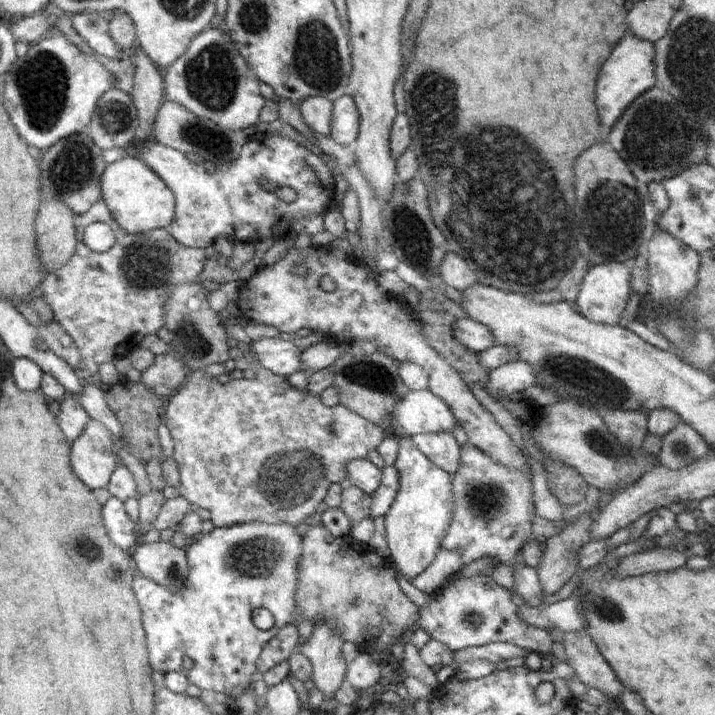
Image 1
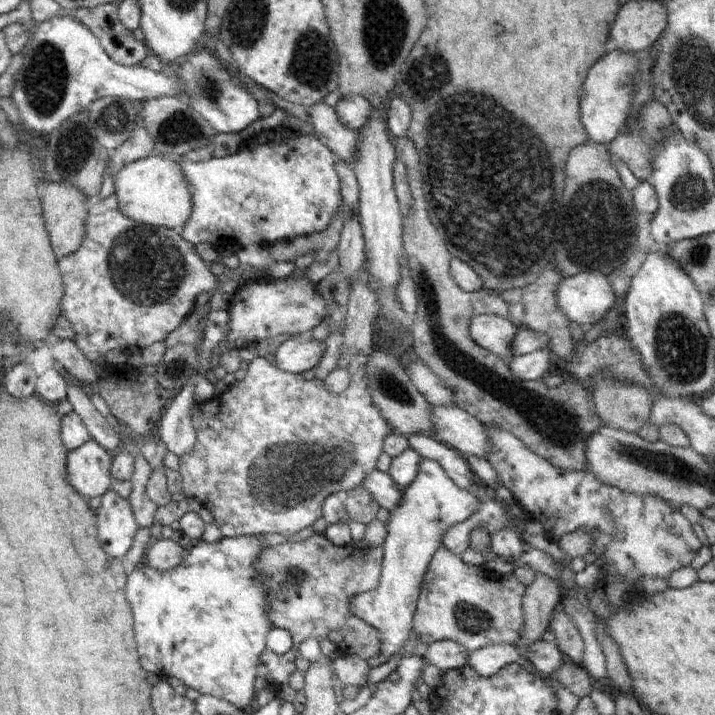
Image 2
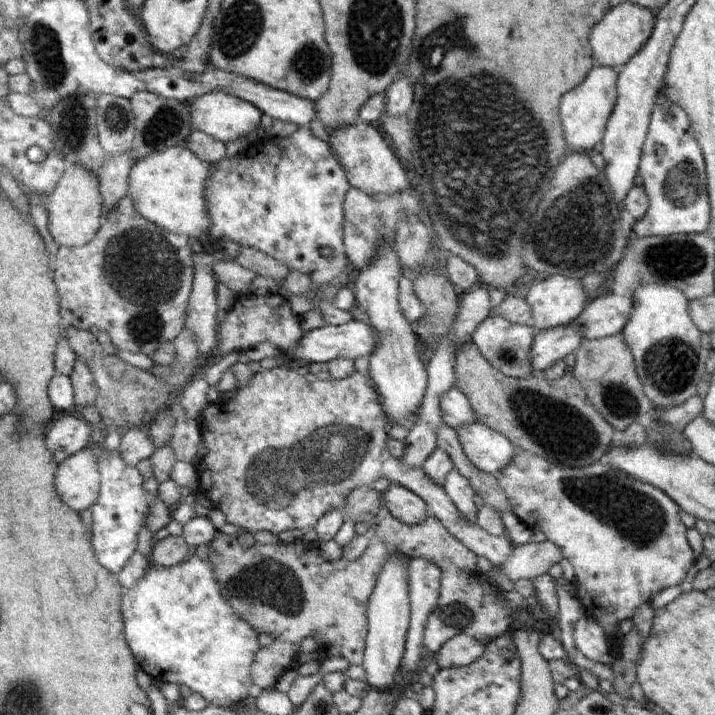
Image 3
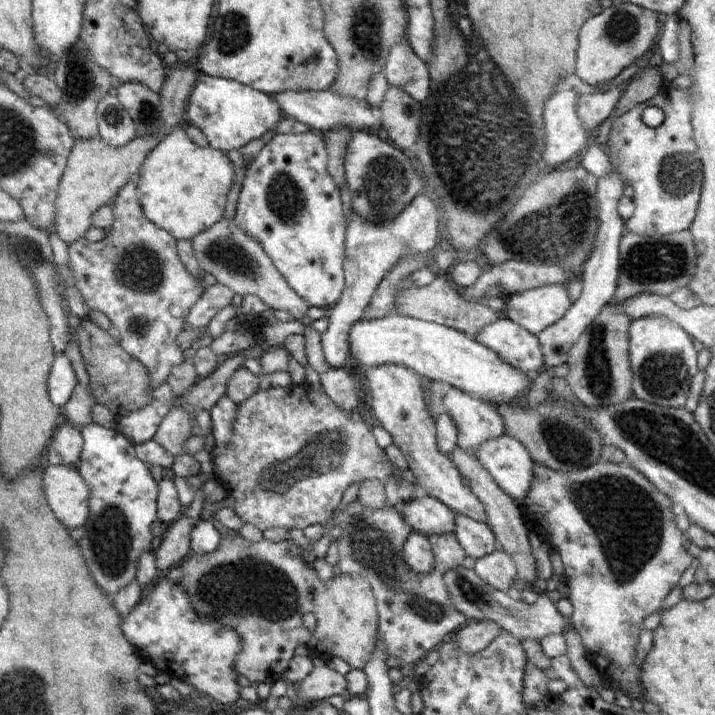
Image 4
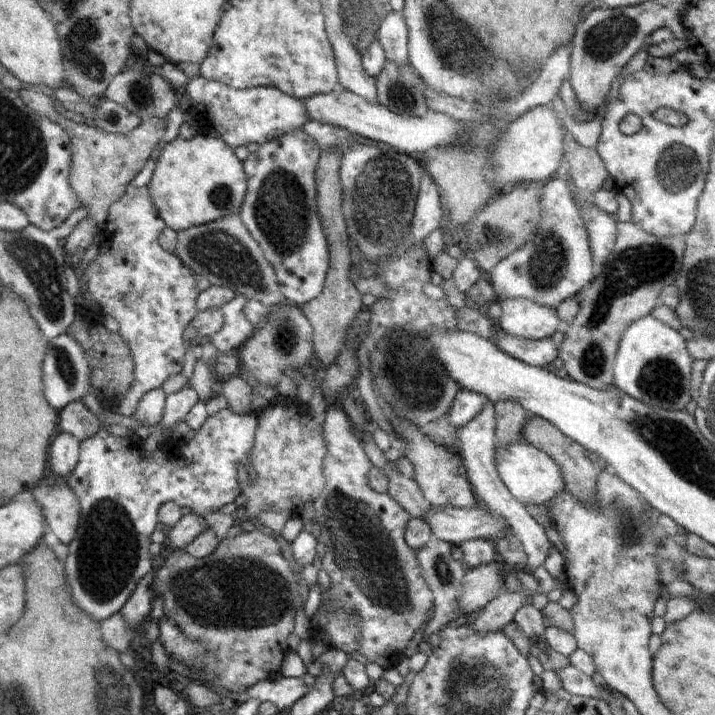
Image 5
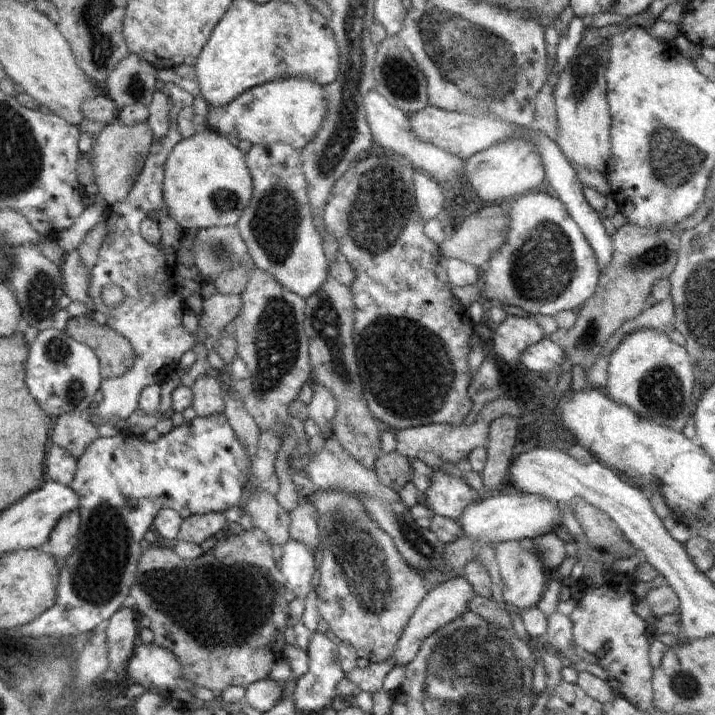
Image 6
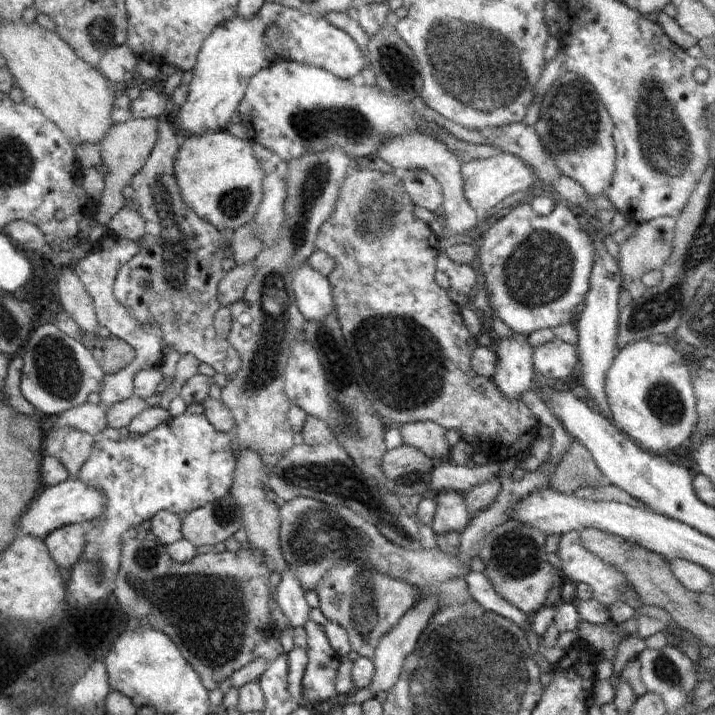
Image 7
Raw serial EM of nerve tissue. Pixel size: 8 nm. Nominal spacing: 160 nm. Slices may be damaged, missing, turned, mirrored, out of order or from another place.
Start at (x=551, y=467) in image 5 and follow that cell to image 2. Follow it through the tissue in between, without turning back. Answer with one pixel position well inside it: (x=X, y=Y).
(x=454, y=426)

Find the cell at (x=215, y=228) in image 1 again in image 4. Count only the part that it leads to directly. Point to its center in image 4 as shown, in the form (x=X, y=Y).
(x=290, y=204)

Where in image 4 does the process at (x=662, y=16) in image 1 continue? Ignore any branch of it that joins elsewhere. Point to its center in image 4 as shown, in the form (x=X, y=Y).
(x=620, y=35)

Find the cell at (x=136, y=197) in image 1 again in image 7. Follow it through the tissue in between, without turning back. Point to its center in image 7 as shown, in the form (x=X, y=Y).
(x=217, y=175)

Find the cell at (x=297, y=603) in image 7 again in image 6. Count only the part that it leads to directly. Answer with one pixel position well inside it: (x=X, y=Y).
(x=299, y=562)

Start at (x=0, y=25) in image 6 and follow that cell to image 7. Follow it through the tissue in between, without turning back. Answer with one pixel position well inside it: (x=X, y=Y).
(x=75, y=97)

